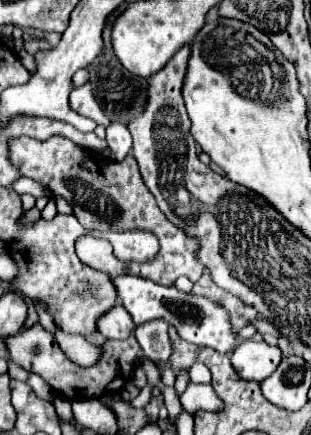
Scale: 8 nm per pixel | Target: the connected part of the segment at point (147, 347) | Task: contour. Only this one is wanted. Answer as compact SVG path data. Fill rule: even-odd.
M159 319L159 321L149 321L145 325L139 325L135 329L135 337L143 349L143 355L157 365L165 365L171 357L171 341L169 341L167 327L169 325Z

